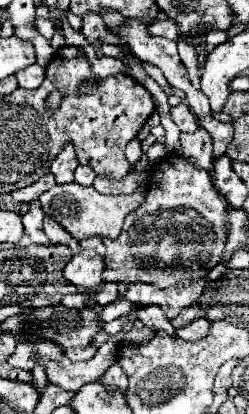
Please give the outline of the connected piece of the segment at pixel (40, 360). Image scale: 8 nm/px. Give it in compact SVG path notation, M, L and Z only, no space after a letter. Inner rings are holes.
M29 331L29 337L25 337L31 345L35 345L35 363L45 367L45 373L49 377L49 383L55 383L63 387L65 391L77 393L81 385L89 381L99 381L103 371L113 363L117 355L117 347L113 343L104 343L93 359L83 363L73 363L67 359L65 351L55 345L55 341L47 341L45 337L35 337Z

